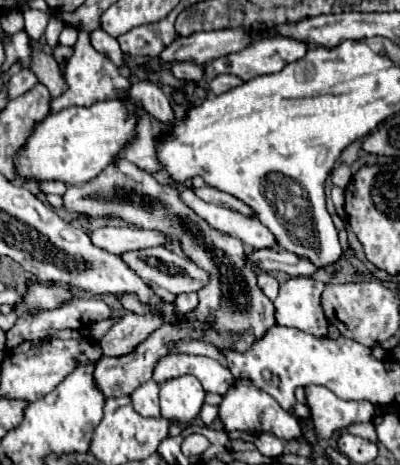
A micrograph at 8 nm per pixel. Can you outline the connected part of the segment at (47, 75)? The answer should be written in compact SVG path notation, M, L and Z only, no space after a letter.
M29 40L31 42L31 62L29 62L29 70L37 76L39 82L45 82L45 86L49 88L51 96L57 98L67 90L65 78L59 70L59 64L53 60L53 56L45 54L41 50L41 42L39 40Z

